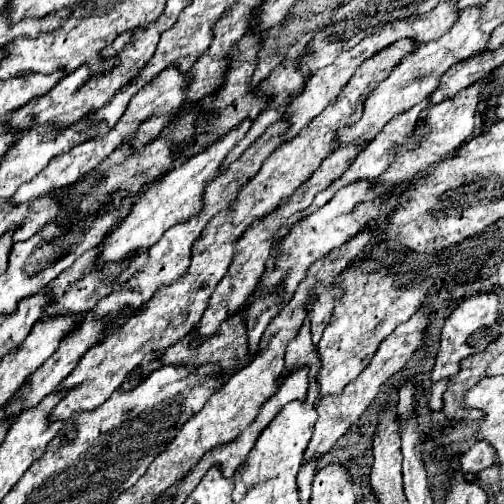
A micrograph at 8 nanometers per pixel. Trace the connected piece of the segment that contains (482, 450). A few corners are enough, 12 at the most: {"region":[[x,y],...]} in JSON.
{"region":[[475,442],[461,456],[461,468],[477,474],[495,464],[495,448]]}

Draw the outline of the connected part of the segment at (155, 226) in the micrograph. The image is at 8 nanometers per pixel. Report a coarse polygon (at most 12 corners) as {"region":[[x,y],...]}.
{"region":[[251,120],[149,184],[99,244],[99,266],[149,250],[203,210]]}

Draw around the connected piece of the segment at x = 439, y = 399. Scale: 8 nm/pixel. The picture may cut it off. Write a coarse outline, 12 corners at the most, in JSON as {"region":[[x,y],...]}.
{"region":[[449,380],[433,382],[431,410],[443,406],[443,394]]}

